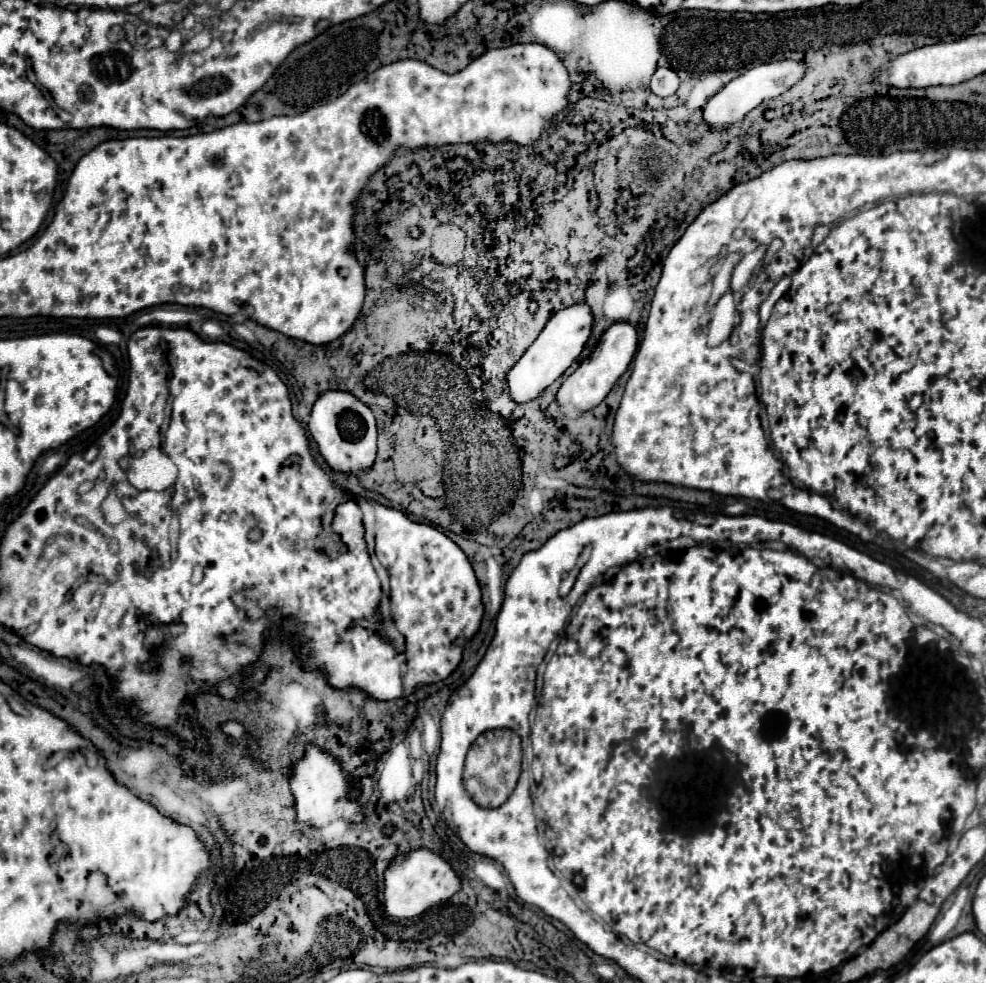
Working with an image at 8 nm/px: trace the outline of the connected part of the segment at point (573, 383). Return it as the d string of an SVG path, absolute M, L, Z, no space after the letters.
M627 321L613 323L601 335L601 341L593 349L593 353L577 367L577 371L573 375L569 375L565 379L565 383L557 391L557 403L559 405L573 405L579 411L589 411L595 405L599 405L607 397L607 393L611 391L615 381L627 371L627 367L629 367L629 363L637 351L637 341L639 341L637 331L631 323L627 323Z

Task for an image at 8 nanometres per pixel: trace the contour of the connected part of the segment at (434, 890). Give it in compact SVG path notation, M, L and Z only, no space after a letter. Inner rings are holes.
M419 847L417 851L409 851L403 857L393 857L393 863L385 869L385 889L383 889L383 905L387 915L397 919L417 917L429 907L451 899L461 889L461 877L453 871L453 867L437 853Z

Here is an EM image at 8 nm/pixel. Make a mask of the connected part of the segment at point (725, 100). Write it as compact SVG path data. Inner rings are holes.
M779 61L779 63L765 63L759 67L753 67L751 71L739 75L731 83L727 83L717 95L713 95L703 111L703 123L713 131L725 131L733 127L733 123L739 123L749 111L753 111L757 105L761 105L767 99L773 99L787 91L793 83L797 83L803 77L805 65L799 61Z

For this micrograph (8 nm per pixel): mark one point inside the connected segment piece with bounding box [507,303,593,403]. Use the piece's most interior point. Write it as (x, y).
(565, 335)

